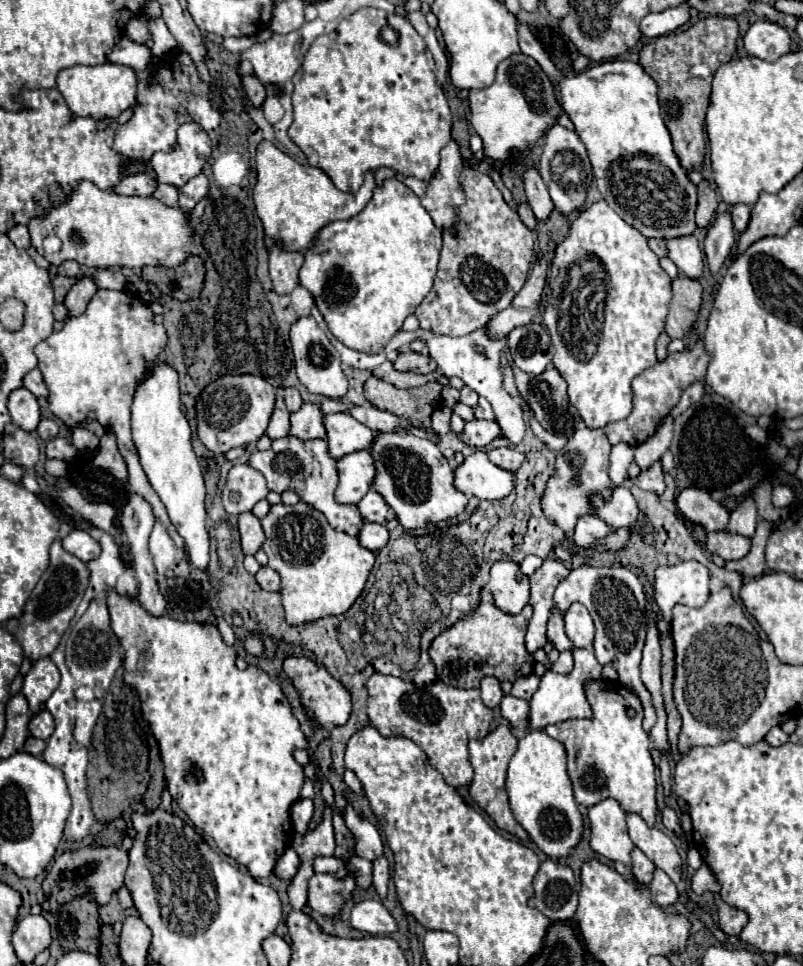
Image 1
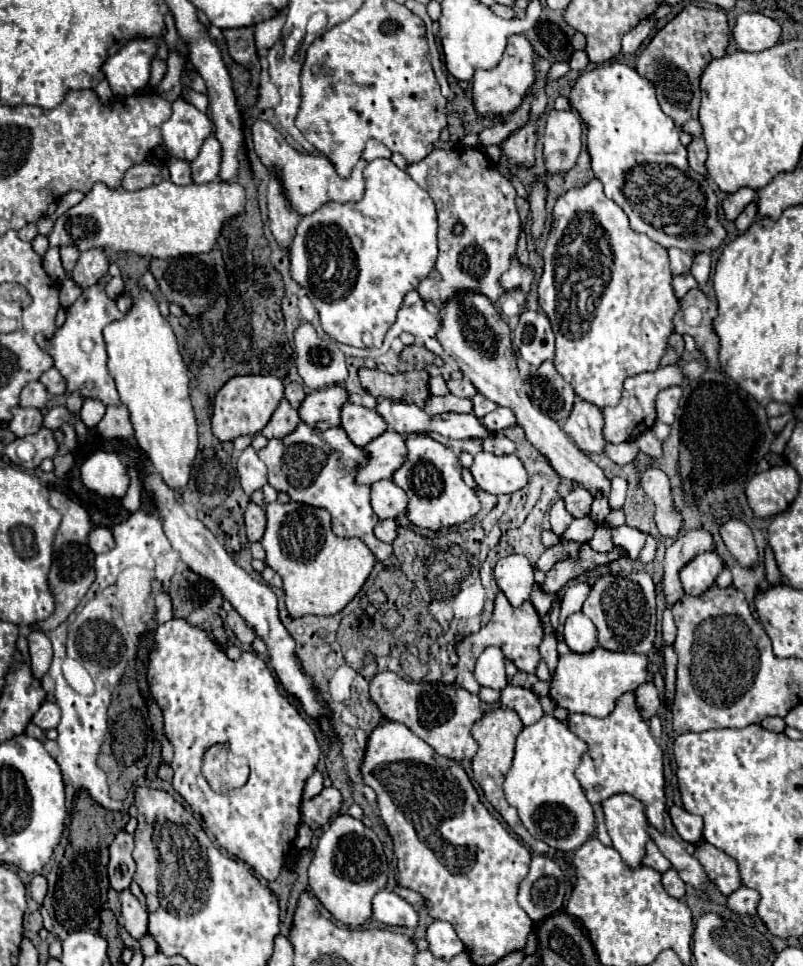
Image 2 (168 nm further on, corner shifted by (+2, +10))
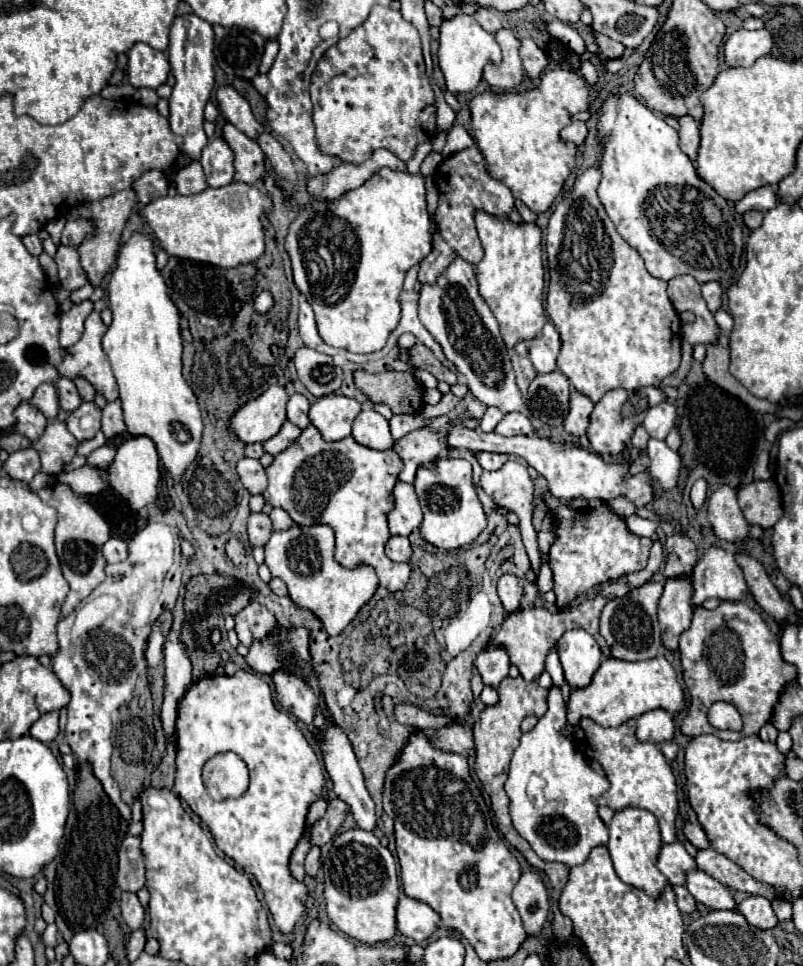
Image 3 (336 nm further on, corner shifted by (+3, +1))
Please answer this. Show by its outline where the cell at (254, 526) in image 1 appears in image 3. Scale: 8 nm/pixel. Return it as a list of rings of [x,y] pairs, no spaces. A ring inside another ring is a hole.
[[[251,513],[249,515],[249,525],[247,525],[247,533],[249,533],[249,543],[251,547],[257,545],[265,545],[269,541],[273,527],[271,527],[271,519],[265,513]]]

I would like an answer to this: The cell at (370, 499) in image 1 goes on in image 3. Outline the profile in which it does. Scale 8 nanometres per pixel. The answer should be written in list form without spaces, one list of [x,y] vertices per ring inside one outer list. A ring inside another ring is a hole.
[[[397,481],[393,491],[393,509],[387,513],[389,531],[391,535],[403,535],[407,537],[411,531],[415,531],[423,519],[423,511],[419,507],[417,495],[413,491],[413,485]]]

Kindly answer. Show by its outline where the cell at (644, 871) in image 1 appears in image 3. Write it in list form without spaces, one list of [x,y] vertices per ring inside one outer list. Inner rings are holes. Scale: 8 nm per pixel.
[[[675,841],[661,847],[657,855],[657,869],[667,877],[671,885],[685,885],[685,871],[695,869],[695,859],[679,841]]]

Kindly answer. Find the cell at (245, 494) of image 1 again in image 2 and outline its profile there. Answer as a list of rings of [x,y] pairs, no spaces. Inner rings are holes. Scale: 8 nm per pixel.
[[[248,446],[238,462],[236,462],[236,470],[238,470],[238,476],[240,476],[240,482],[242,482],[242,488],[246,494],[252,494],[254,490],[262,488],[266,484],[266,464],[258,458],[256,450],[252,446]]]

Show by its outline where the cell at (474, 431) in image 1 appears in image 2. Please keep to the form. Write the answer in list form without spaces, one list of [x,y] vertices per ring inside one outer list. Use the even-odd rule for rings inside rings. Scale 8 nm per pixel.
[[[498,406],[494,412],[490,412],[488,416],[482,418],[482,424],[490,430],[490,432],[502,432],[504,428],[510,428],[516,424],[516,416],[510,408],[502,408]]]

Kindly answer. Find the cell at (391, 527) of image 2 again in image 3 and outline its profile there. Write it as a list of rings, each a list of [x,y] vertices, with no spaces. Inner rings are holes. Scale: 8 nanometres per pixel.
[[[393,535],[387,545],[385,545],[385,555],[393,561],[409,561],[411,555],[411,545],[407,537],[397,537]]]

